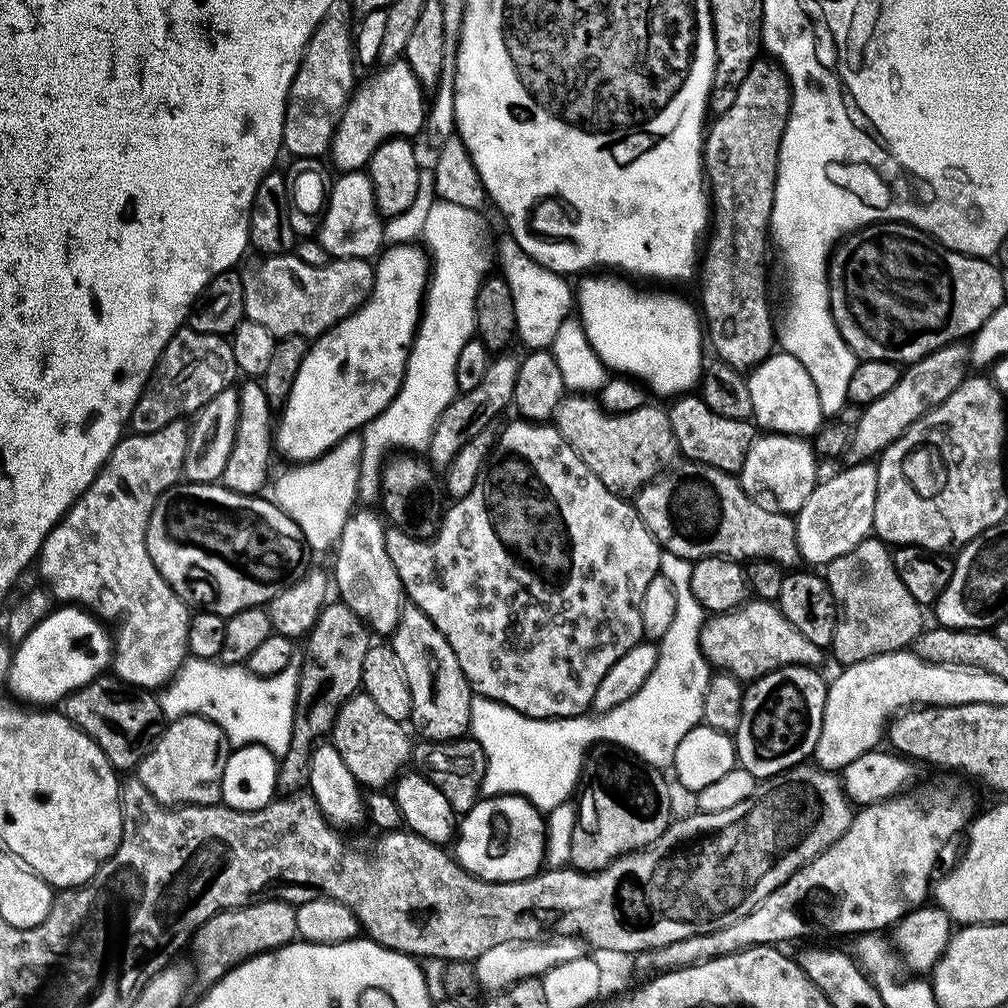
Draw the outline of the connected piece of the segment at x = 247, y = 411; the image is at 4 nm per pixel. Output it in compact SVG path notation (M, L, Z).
M252 378L243 382L238 390L240 398L237 434L220 480L225 488L232 489L236 493L257 495L268 476L270 452L274 450L274 422L273 419L270 420L272 407L261 383Z

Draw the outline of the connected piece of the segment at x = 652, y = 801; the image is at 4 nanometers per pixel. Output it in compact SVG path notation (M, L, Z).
M596 746L596 747L593 747L591 749L591 751L589 751L589 753L585 759L585 762L584 762L584 771L582 773L582 784L583 784L583 787L586 786L586 787L588 787L588 789L586 789L585 792L581 794L580 800L578 799L578 807L576 809L576 829L574 830L574 839L572 839L572 841L570 842L570 864L571 864L571 867L578 868L578 869L580 869L581 872L597 872L598 870L602 870L603 868L605 868L606 865L609 864L610 862L614 862L616 859L618 859L619 856L624 856L628 852L639 852L640 849L647 848L648 845L653 844L653 842L656 841L656 839L658 837L660 837L666 829L668 829L669 824L671 824L673 819L674 819L674 813L672 813L672 788L673 788L673 785L670 783L670 780L669 780L670 785L668 785L668 780L664 776L667 776L667 775L665 775L665 773L663 771L661 771L661 769L655 768L654 766L650 766L644 760L639 760L638 757L632 755L631 752L625 752L625 751L615 747L615 746Z

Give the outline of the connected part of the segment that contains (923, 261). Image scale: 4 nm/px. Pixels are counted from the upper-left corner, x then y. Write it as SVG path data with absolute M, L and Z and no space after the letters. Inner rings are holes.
M869 223L860 229L844 237L836 245L828 262L828 297L832 307L832 317L838 326L845 342L852 347L857 357L866 360L893 360L894 363L907 366L915 360L926 358L934 350L938 350L947 344L967 341L975 336L977 330L1006 303L1004 296L1004 276L1001 269L991 259L982 256L969 256L967 252L955 252L952 248L945 248L939 240L930 238L927 232L921 232L919 228L913 228L910 224L902 223Z

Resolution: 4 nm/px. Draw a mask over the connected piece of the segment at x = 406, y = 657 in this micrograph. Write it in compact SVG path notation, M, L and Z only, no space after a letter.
M405 603L400 609L398 626L390 633L390 643L394 654L398 654L398 662L402 662L406 686L410 686L411 727L416 727L419 735L426 740L461 739L472 723L474 693L442 630L438 630L438 626L434 626L434 622L418 610L418 606Z

